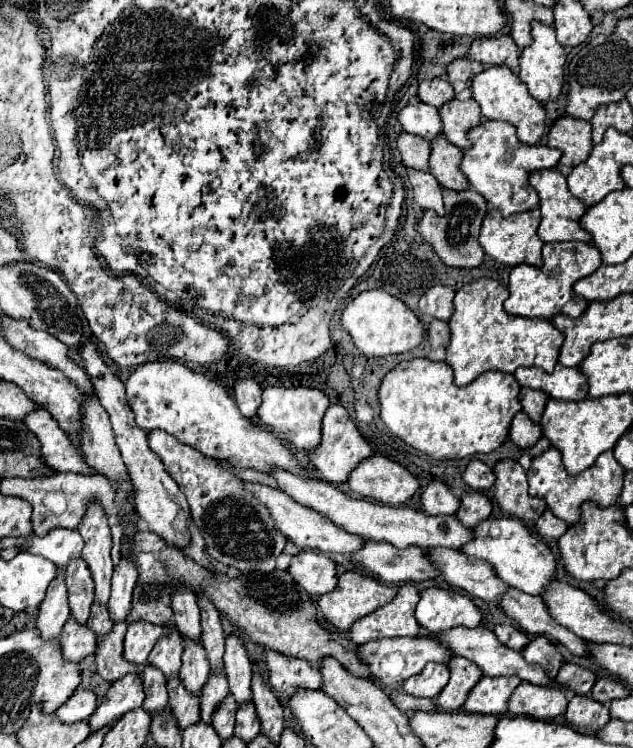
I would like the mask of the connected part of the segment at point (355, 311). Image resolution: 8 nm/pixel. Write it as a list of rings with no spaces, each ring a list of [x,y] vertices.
[[[365,290],[355,300],[351,300],[341,314],[341,326],[351,334],[355,348],[369,358],[407,352],[423,338],[423,326],[415,312],[383,290]]]

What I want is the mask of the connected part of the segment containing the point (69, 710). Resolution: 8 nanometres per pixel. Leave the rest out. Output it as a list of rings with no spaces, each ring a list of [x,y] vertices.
[[[75,690],[75,694],[63,706],[59,706],[55,716],[61,722],[73,724],[87,720],[93,714],[95,706],[97,706],[97,696],[91,690]]]

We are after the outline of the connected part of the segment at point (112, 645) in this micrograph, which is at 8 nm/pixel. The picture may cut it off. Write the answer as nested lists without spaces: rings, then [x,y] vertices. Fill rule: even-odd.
[[[119,622],[113,626],[111,634],[97,640],[97,672],[107,682],[117,682],[125,674],[141,674],[141,666],[133,666],[123,658],[123,638],[127,624]]]

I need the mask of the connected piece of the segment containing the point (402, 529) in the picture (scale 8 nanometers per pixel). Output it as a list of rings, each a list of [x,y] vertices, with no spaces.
[[[271,468],[269,476],[279,484],[279,490],[289,494],[295,502],[309,506],[313,510],[319,510],[319,514],[323,514],[325,518],[331,518],[331,522],[335,522],[335,526],[347,530],[349,534],[357,534],[361,538],[385,540],[399,548],[443,546],[443,548],[455,548],[455,550],[459,550],[465,542],[469,542],[473,538],[471,530],[465,528],[455,516],[427,516],[409,506],[391,508],[391,506],[383,506],[377,502],[369,502],[369,500],[357,500],[357,498],[343,494],[333,484],[327,484],[327,482],[315,480],[315,478],[303,478],[303,476],[291,474],[289,470],[283,470],[283,468]]]

